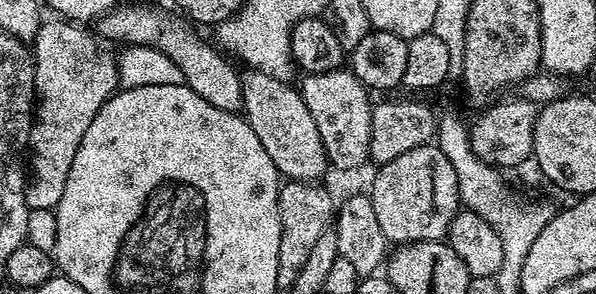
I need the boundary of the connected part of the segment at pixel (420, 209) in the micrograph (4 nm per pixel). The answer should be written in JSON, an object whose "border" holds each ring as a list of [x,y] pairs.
{"border":[[[434,143],[420,145],[377,168],[370,196],[379,227],[389,242],[401,245],[410,241],[434,241],[447,234],[450,222],[435,208],[432,197],[430,161],[436,157],[437,146]]]}

